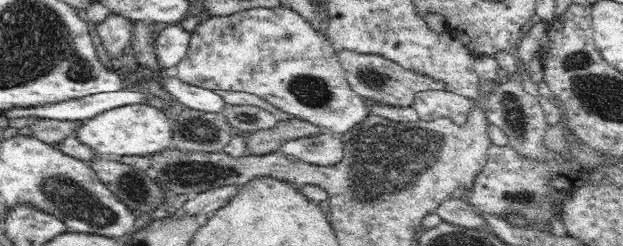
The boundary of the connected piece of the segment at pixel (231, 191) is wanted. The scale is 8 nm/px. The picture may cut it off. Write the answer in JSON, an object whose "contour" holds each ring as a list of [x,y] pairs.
{"contour":[[[237,186],[209,187],[208,190],[201,191],[192,200],[188,200],[181,208],[180,214],[207,216],[208,218],[219,208],[223,208],[237,192]]]}

